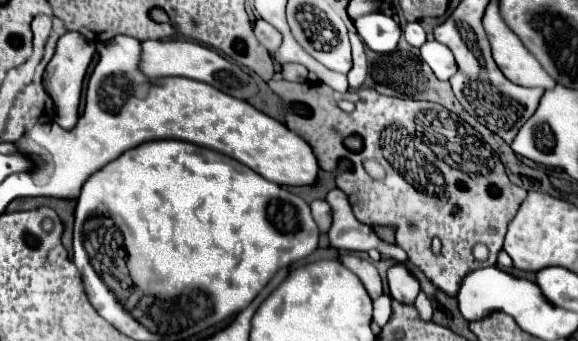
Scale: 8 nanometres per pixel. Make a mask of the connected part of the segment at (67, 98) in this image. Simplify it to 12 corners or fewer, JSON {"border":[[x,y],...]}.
{"border":[[81,33],[57,41],[43,87],[57,123],[79,119],[83,77],[95,43]]}

